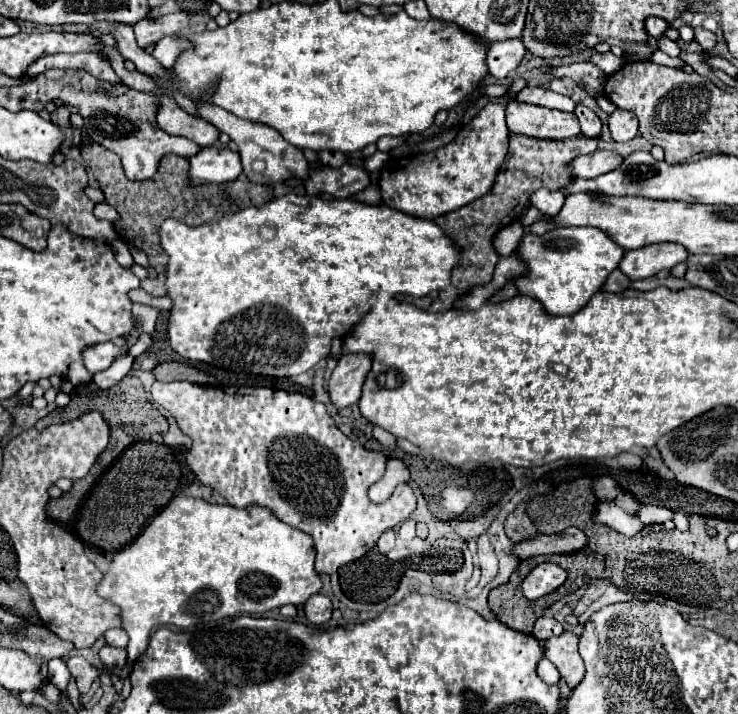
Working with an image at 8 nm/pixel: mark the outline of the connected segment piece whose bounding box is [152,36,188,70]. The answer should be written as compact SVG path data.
M168 36L168 38L164 38L164 40L160 40L160 42L156 44L156 48L154 48L152 56L160 62L160 66L162 66L162 68L166 68L166 70L168 70L168 68L174 64L176 56L178 56L184 48L188 48L186 40L176 38L176 36L172 36L172 38Z

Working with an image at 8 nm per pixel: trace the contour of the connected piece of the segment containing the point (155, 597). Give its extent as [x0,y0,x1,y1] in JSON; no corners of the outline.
[96,494,322,662]

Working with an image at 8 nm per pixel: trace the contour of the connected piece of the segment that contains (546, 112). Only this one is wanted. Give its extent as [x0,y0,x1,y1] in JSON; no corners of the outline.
[506,100,580,140]

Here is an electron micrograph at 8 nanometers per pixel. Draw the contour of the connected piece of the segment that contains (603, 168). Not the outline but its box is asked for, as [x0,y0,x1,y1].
[568,150,622,178]

